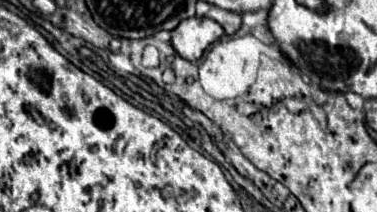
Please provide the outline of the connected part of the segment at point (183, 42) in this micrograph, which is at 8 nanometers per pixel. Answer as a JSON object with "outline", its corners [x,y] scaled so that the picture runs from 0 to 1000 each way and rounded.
{"outline":[[[549,80],[485,90],[475,127],[454,146],[459,231],[496,288],[523,288],[538,241],[592,165],[592,127]]]}

